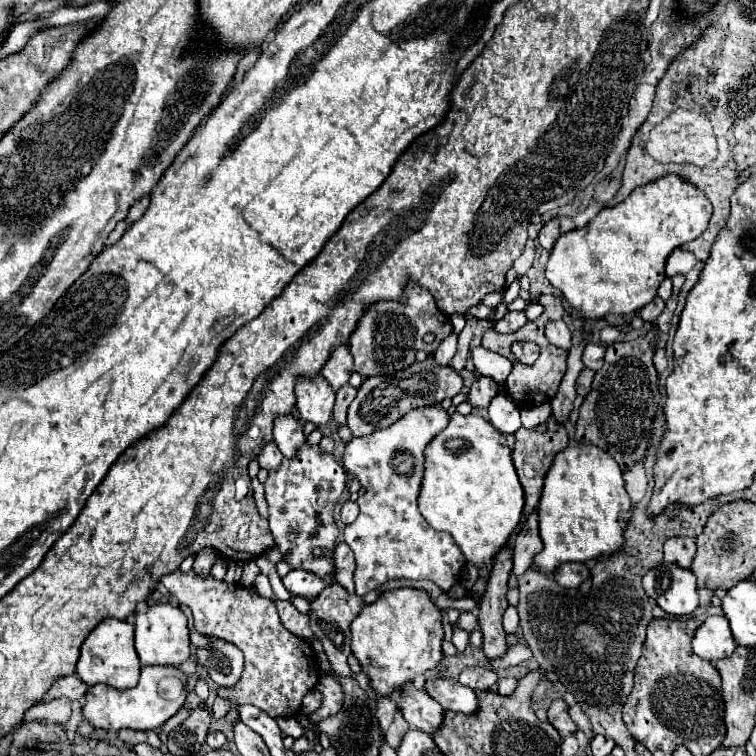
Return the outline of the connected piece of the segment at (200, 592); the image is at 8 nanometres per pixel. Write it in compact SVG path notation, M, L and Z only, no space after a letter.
M173 571L171 575L165 575L161 583L169 589L179 605L187 605L193 611L199 633L217 635L219 639L225 639L243 651L243 675L235 687L219 687L217 693L221 697L255 705L269 717L291 717L299 711L301 699L319 681L317 655L307 641L295 637L283 627L277 607L271 599L249 595L249 589L237 583L227 585L225 581L215 581L213 577L201 579L193 571Z

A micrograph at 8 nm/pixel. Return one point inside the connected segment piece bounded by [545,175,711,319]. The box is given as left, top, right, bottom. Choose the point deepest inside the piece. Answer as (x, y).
(615, 265)

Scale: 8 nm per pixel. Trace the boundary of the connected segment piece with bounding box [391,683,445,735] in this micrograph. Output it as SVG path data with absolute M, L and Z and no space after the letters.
M407 683L407 687L403 687L399 695L391 695L391 699L397 701L411 729L419 729L427 735L433 735L443 727L445 709L435 703L435 699L427 691L417 691L411 683Z

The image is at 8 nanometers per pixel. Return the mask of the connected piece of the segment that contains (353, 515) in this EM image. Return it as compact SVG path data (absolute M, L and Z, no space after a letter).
M345 501L343 507L341 507L341 521L343 521L345 525L349 525L349 523L353 523L353 521L357 519L357 515L359 515L357 503L355 503L355 501Z

